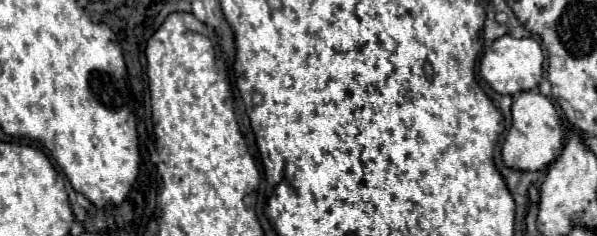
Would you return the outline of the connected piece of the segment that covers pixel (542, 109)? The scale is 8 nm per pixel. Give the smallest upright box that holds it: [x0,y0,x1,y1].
[502,92,564,172]

